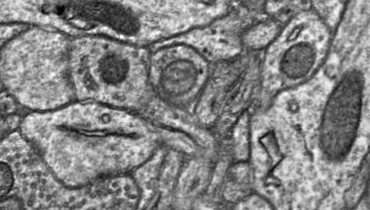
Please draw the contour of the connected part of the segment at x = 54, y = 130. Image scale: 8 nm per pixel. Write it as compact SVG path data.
M76 99L56 110L27 112L17 130L35 147L54 176L70 188L99 177L130 173L163 145L159 133L137 113Z

